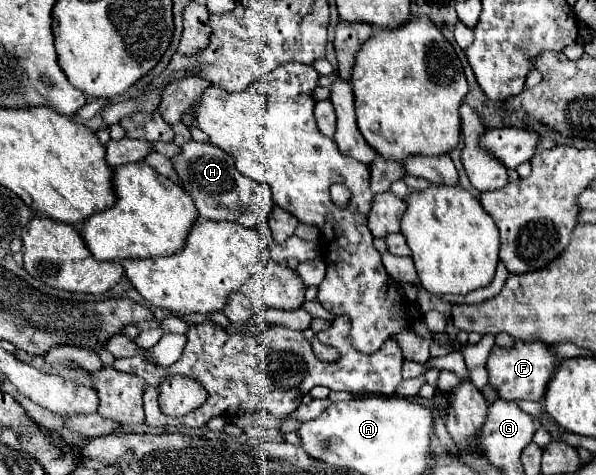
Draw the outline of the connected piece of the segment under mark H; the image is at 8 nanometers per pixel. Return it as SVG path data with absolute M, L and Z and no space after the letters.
M187 141L181 145L181 153L177 153L171 161L177 173L177 183L193 199L201 219L233 221L243 227L255 227L265 221L275 207L269 187L241 175L235 169L233 159L211 143Z

